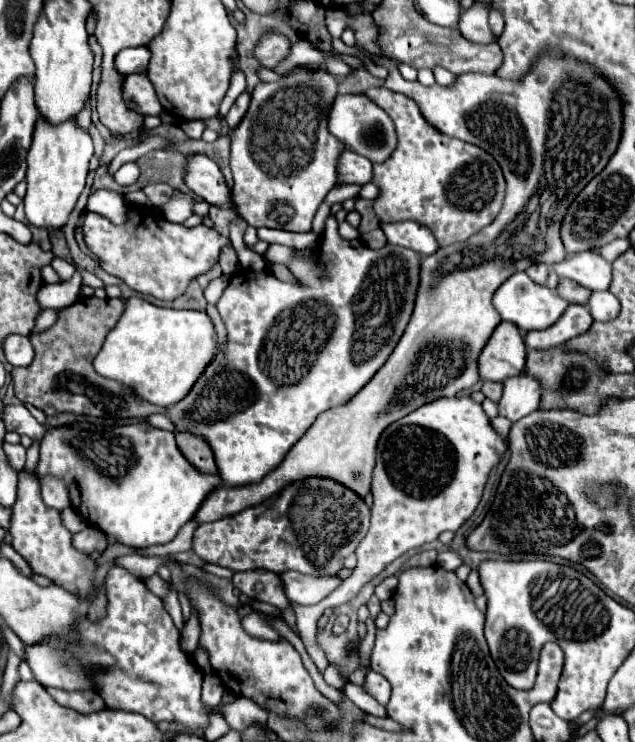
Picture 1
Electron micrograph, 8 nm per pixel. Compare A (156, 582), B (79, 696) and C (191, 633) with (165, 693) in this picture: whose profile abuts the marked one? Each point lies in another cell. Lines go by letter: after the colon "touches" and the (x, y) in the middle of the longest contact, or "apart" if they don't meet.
A: touches (151, 591)
B: touches (81, 689)
C: touches (180, 646)

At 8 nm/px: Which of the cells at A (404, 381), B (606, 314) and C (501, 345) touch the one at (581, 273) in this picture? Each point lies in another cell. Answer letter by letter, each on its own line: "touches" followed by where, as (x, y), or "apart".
A: touches (559, 261)
B: touches (600, 290)
C: apart

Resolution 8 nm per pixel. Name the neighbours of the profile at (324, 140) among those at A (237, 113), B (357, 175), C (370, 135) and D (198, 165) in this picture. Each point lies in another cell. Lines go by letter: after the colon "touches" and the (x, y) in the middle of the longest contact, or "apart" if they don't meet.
A: touches (244, 115)
B: touches (336, 167)
C: touches (328, 127)
D: touches (232, 198)

